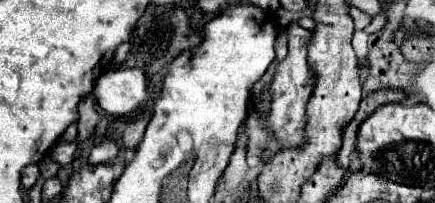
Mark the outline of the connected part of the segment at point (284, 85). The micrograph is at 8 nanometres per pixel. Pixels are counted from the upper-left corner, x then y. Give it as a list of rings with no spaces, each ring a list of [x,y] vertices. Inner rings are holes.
[[[291,23],[287,27],[287,33],[289,33],[289,53],[279,63],[277,73],[271,81],[271,87],[269,87],[271,107],[269,107],[265,121],[267,121],[267,129],[273,133],[273,137],[277,137],[281,149],[287,149],[287,147],[297,149],[297,147],[301,147],[301,143],[305,143],[305,123],[307,123],[305,107],[313,93],[315,73],[307,63],[307,43],[311,39],[311,31],[303,29],[297,23]]]

